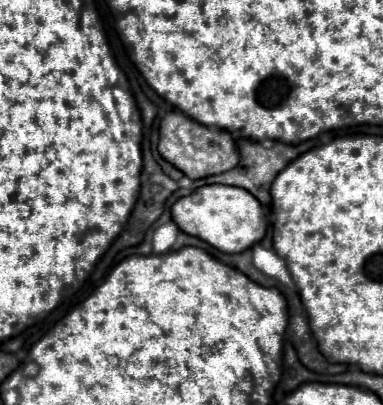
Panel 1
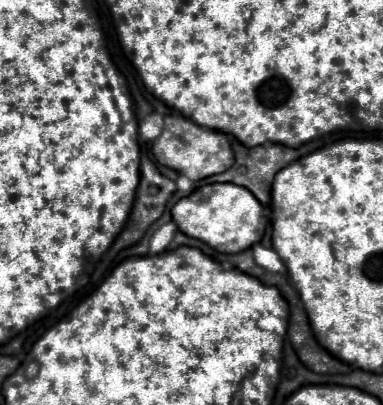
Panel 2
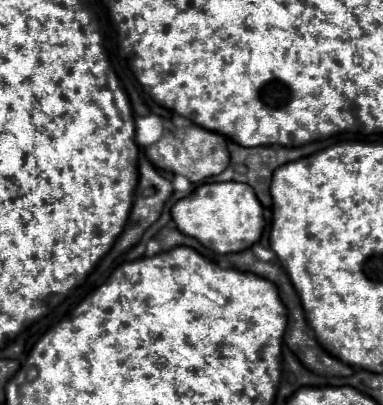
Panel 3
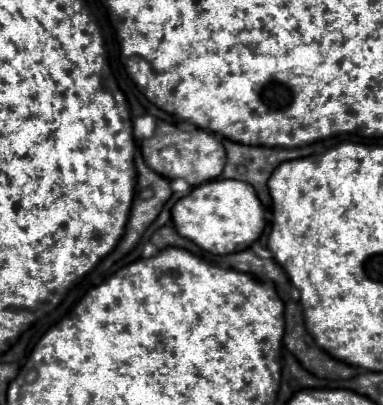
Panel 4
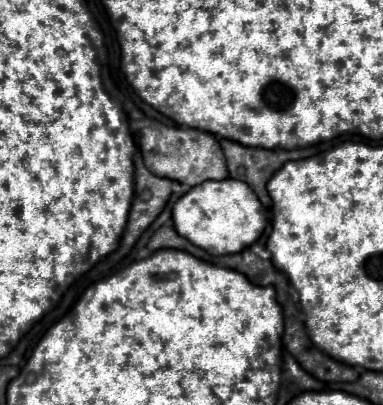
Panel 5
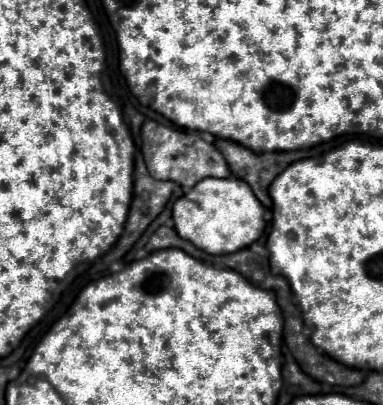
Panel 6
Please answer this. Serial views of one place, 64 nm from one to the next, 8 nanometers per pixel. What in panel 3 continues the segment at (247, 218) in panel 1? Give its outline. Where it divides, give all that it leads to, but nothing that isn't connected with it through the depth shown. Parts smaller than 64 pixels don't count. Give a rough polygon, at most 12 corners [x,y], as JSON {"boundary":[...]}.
{"boundary":[[240,182],[196,186],[172,206],[182,234],[218,254],[248,250],[262,204]]}

